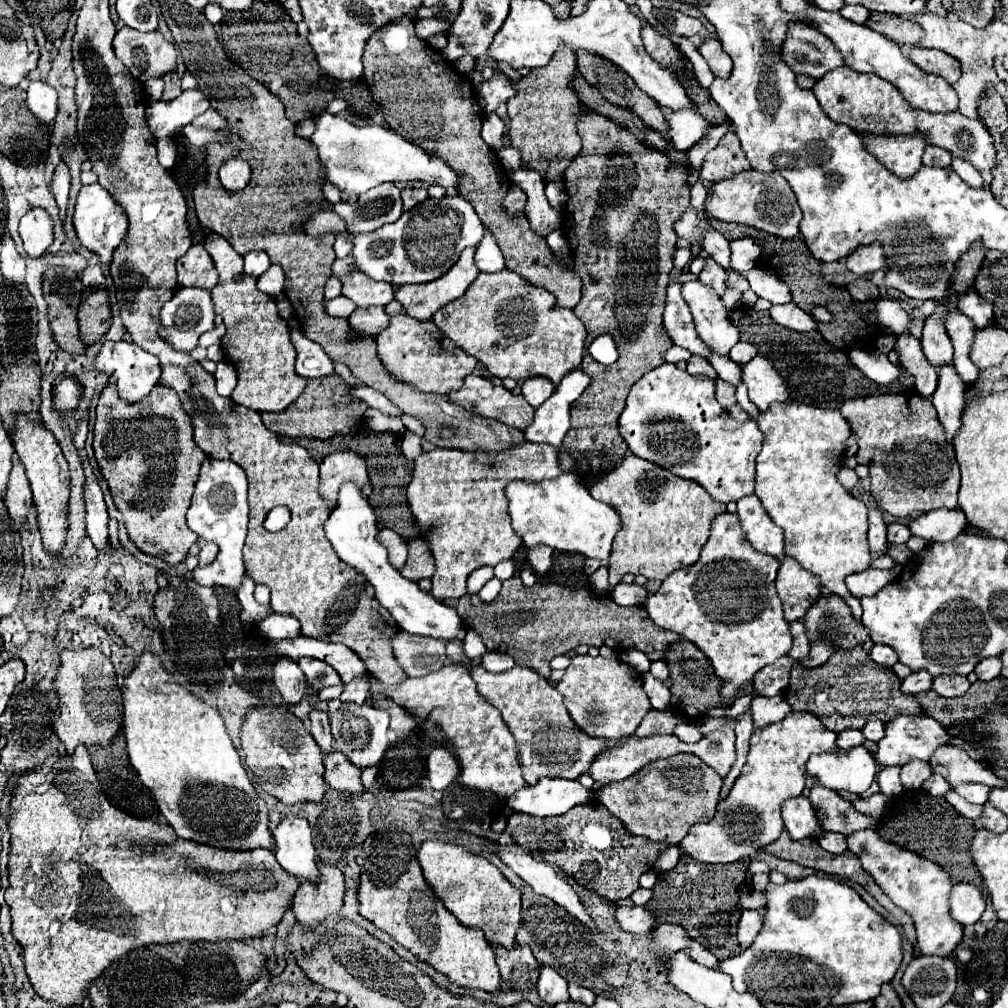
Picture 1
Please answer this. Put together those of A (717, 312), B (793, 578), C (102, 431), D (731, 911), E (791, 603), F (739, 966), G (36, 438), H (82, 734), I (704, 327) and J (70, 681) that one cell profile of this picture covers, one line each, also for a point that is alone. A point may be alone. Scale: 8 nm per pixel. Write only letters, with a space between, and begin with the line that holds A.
A I
B E
C
D
F
G
H J

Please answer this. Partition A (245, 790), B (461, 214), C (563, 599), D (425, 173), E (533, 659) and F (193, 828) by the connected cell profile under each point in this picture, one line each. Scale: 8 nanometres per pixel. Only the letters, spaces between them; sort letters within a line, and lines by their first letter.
A F
B
C E
D

